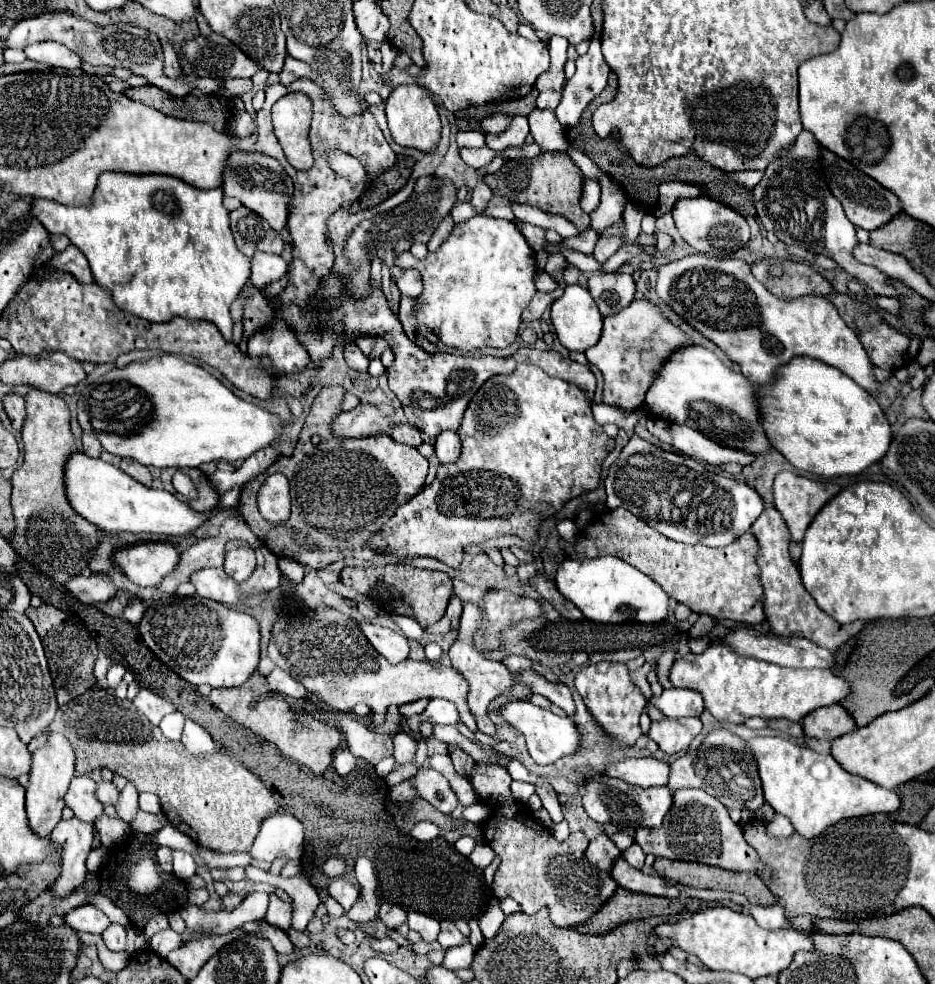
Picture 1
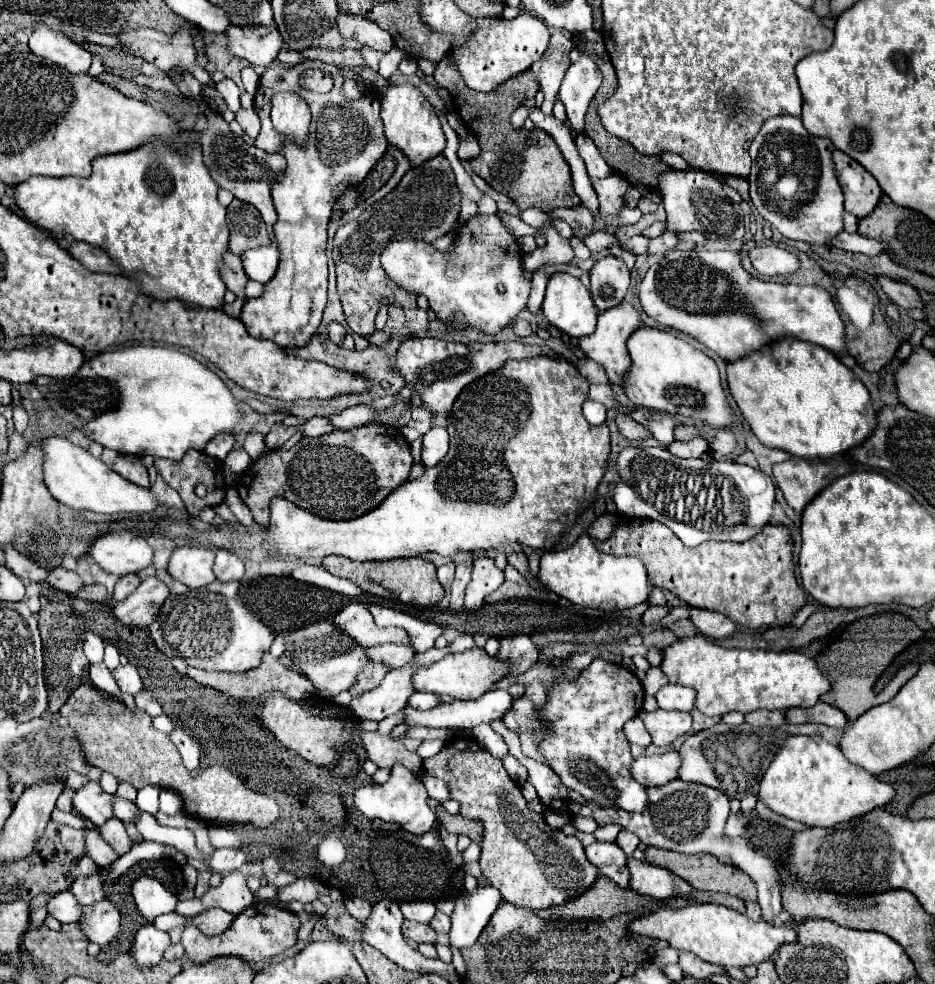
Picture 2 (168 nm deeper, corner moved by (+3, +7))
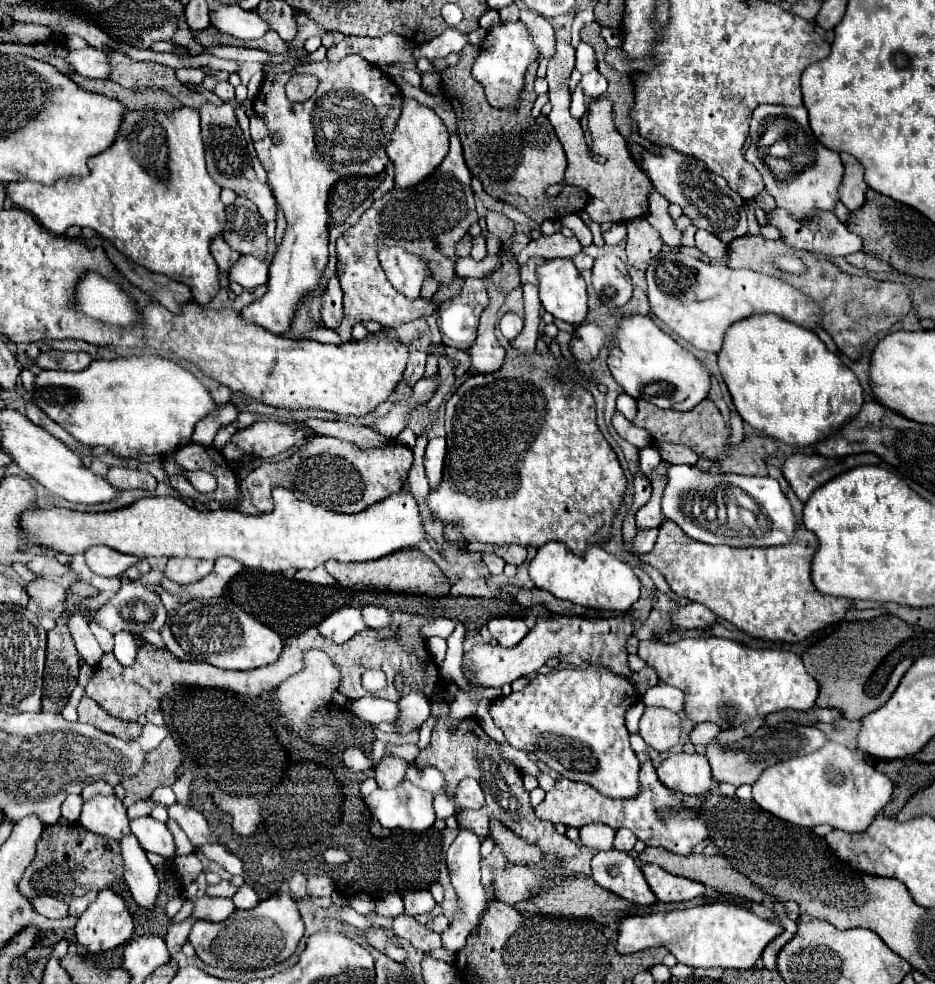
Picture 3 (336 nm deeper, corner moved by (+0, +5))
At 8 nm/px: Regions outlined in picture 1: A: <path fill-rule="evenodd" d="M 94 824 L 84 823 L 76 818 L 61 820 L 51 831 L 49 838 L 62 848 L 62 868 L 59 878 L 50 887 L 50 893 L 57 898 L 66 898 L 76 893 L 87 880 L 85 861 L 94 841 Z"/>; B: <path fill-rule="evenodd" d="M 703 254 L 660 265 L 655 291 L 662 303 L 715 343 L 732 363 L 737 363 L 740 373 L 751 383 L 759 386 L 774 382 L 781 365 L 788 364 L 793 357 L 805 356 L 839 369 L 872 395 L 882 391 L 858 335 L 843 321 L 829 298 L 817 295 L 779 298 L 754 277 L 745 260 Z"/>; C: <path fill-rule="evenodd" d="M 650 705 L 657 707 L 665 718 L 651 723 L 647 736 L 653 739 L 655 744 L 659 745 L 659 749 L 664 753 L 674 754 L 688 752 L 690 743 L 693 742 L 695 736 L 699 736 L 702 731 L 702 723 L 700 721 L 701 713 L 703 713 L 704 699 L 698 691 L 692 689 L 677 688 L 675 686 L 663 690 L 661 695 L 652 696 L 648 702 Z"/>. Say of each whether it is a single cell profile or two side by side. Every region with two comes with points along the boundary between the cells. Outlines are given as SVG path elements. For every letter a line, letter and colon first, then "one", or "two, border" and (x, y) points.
A: one
B: one
C: two, border (699, 717), (682, 717), (665, 718)

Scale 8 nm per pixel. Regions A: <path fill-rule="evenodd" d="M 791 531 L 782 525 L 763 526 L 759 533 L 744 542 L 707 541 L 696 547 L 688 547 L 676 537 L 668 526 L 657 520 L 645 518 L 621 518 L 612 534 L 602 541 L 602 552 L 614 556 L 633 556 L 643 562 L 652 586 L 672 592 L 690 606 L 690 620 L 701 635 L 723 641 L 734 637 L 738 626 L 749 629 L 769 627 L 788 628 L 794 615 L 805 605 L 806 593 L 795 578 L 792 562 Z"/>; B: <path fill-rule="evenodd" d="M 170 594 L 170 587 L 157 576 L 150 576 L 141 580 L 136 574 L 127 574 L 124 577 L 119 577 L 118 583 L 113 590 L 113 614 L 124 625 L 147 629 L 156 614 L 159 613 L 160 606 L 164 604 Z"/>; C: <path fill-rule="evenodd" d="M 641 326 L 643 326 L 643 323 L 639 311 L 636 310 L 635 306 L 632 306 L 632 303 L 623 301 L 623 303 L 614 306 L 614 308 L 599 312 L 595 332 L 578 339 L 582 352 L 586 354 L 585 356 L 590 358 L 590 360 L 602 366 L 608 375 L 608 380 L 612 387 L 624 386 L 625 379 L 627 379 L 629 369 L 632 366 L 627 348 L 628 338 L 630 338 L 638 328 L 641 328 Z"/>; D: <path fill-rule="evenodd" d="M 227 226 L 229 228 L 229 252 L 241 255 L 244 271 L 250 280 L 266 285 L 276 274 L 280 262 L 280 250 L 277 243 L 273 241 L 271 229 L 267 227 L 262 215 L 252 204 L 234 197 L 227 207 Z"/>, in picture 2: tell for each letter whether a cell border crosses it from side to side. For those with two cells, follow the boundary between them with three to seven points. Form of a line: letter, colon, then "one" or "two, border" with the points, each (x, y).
A: two, border (690, 607), (719, 611), (739, 625)
B: two, border (141, 580), (131, 593), (114, 603)
C: one
D: two, border (272, 240), (269, 244), (246, 249), (241, 255)

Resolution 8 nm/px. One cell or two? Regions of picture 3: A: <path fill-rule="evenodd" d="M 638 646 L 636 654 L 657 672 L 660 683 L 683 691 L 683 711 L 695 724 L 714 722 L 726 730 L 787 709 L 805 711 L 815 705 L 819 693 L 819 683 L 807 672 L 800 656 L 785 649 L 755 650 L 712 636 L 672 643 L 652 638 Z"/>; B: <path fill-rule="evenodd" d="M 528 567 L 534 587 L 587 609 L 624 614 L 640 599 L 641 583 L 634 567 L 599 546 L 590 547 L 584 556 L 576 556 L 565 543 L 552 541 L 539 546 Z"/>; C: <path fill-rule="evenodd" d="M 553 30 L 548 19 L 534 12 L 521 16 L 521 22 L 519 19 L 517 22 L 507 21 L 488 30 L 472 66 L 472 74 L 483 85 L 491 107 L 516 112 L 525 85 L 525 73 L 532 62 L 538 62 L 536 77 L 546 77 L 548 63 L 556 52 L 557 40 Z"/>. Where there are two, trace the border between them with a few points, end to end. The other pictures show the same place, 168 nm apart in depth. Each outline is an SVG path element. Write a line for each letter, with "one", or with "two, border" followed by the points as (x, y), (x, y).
A: one
B: one
C: two, border (521, 21), (538, 53), (537, 60)

